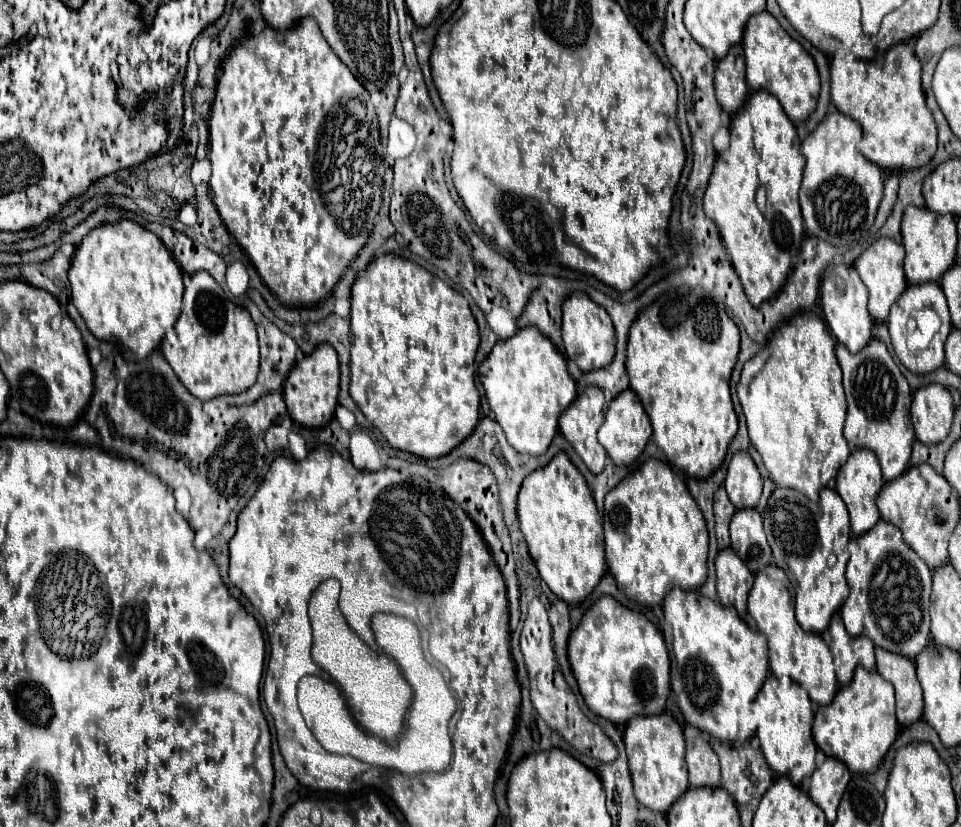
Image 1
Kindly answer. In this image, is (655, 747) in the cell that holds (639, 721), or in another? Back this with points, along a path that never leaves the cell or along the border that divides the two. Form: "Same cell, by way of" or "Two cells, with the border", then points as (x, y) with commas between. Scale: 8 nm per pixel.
Same cell, by way of (652, 756), (659, 749)

